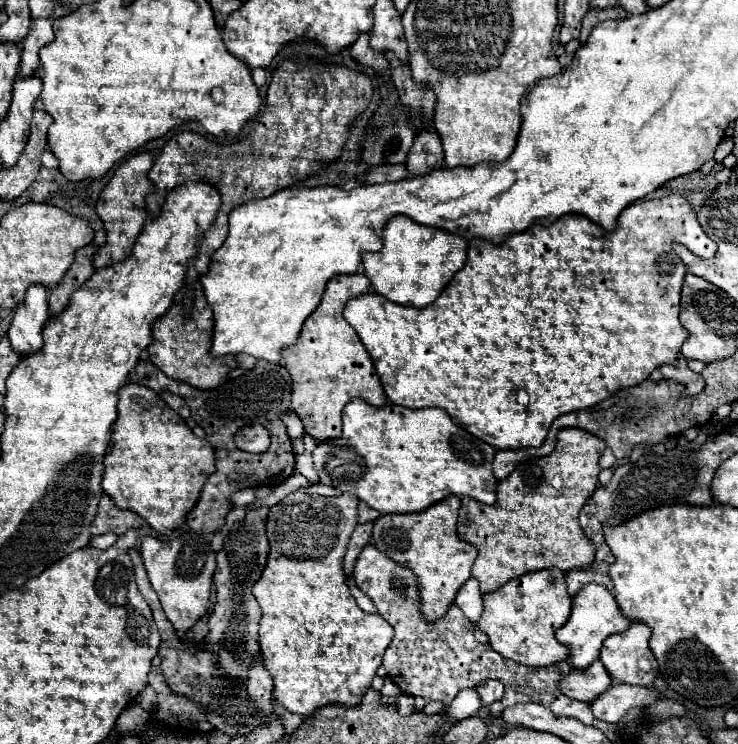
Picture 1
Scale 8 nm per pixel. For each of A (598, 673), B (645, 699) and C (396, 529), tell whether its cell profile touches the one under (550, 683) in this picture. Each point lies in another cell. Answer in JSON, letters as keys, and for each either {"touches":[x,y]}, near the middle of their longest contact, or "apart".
{"A":{"touches":[565,695]},"B":{"touches":[591,711]},"C":{"touches":[416,581]}}

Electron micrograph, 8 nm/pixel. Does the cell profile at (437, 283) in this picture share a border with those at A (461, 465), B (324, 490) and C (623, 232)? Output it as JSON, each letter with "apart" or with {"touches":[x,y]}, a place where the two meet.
{"A":"apart","B":"apart","C":{"touches":[439,293]}}

